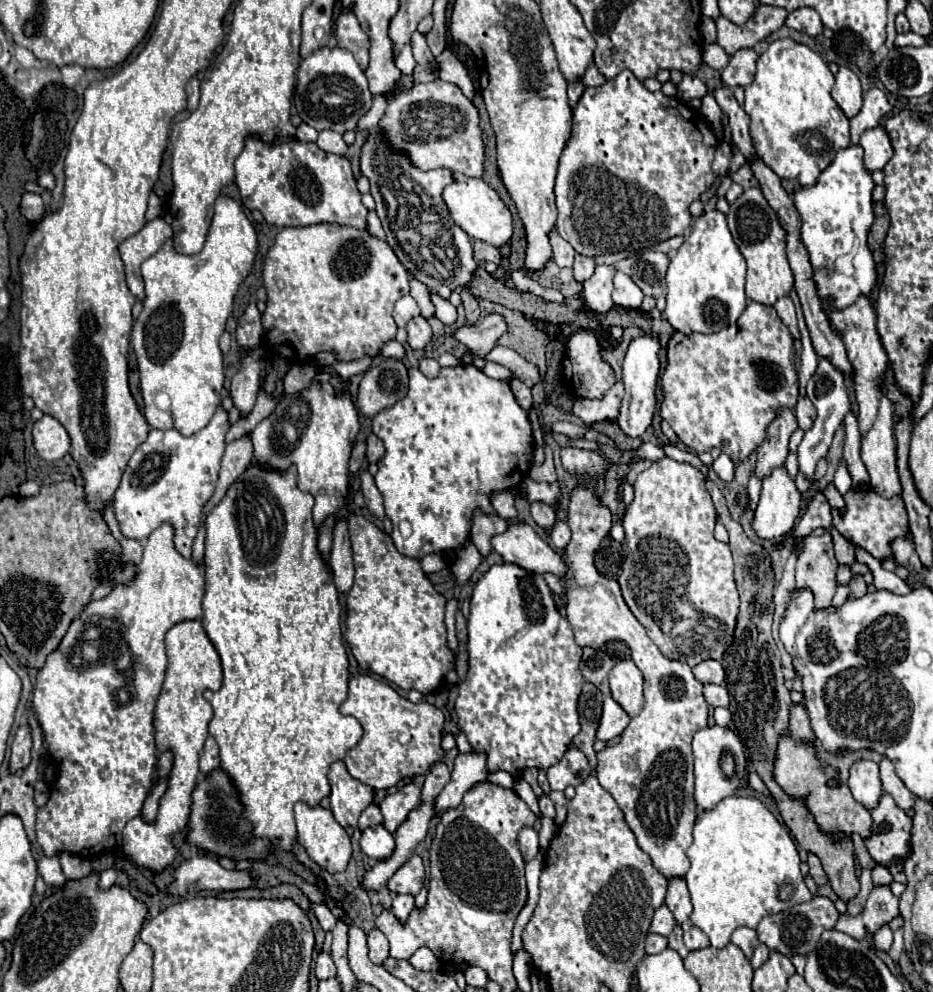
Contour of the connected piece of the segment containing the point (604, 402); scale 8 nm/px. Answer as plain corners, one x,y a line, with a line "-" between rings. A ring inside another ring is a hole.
615,382
603,398
577,398
573,414
579,416
587,426
603,420
615,420
619,414
619,400
623,398
623,382

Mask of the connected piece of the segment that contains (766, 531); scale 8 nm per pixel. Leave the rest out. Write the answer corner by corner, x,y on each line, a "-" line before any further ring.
775,468
763,478
761,500
755,510
753,528
759,538
773,540
783,536
795,524
801,506
801,492
795,480
789,476
787,468

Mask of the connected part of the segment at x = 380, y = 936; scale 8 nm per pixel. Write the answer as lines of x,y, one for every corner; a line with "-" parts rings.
371,930
367,934
367,944
369,944
369,958
373,964
383,964
383,960
389,958
389,940
381,930

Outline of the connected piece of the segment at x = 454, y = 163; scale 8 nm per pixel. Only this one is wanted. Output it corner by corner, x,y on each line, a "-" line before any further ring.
433,80
427,84
415,84
411,90
399,94
385,110
379,128
385,132
385,138
391,146
409,152
409,158
413,166
421,170
431,170
431,168
451,168
453,172
481,178
483,174
483,134
479,128
479,112
473,106
473,102
461,92
459,86
443,82
443,80

